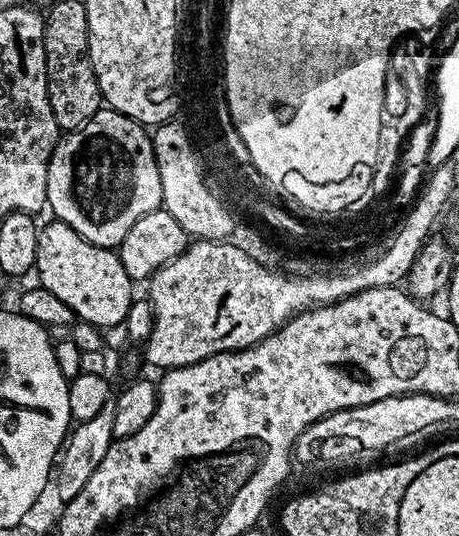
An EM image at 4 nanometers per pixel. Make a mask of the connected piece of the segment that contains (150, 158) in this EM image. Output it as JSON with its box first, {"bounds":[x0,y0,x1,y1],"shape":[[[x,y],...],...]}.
{"bounds":[46,108,162,247],"shape":[[[101,108],[85,126],[65,133],[57,141],[46,172],[46,196],[47,209],[52,210],[51,217],[55,221],[66,223],[96,246],[119,247],[126,232],[134,228],[134,220],[142,220],[146,212],[154,212],[162,206],[162,176],[158,176],[151,133],[122,112]]]}

